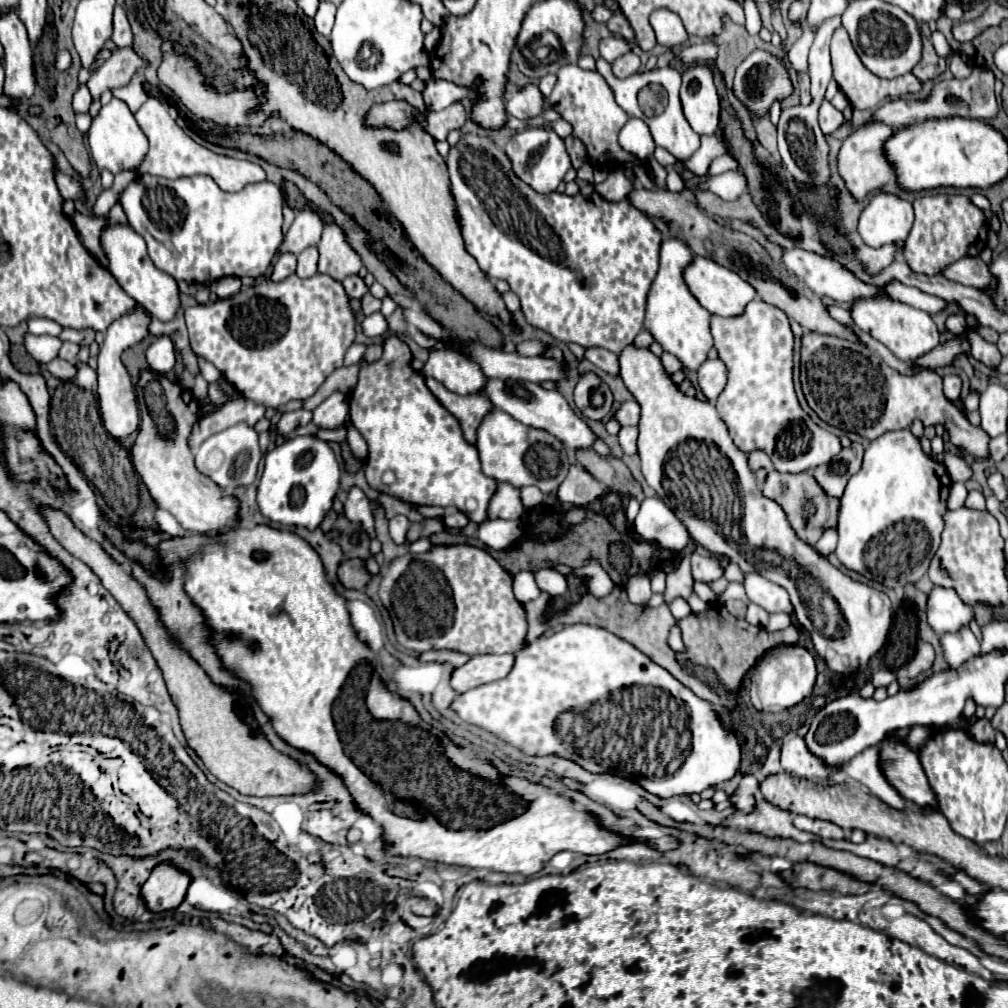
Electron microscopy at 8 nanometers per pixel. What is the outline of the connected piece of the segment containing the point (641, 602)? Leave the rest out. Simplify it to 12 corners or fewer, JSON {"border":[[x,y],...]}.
{"border":[[632,576],[624,590],[632,604],[646,606],[652,596],[646,576]]}

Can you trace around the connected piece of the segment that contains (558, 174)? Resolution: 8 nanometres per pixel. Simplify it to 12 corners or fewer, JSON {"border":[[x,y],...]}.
{"border":[[526,128],[504,146],[514,174],[538,194],[572,168],[564,140]]}

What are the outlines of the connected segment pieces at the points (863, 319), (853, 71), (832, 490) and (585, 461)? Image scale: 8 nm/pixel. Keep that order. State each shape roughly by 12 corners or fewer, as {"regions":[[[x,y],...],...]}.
{"regions":[[[886,296],[856,302],[852,318],[898,360],[940,344],[928,312]],[[844,28],[830,42],[834,80],[852,108],[916,94],[912,74],[880,78],[858,58]],[[842,448],[812,476],[828,496],[840,498],[860,470],[864,448]],[[592,448],[576,460],[618,494],[644,500],[642,486],[618,458],[602,458]]]}

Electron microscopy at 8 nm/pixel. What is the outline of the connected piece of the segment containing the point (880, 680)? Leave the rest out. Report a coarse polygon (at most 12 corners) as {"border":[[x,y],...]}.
{"border":[[878,670],[872,676],[872,684],[890,686],[896,674],[890,670]]}

